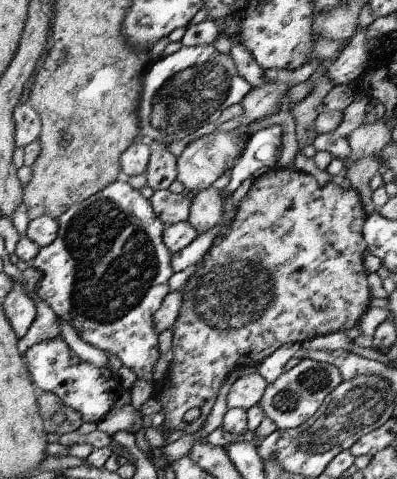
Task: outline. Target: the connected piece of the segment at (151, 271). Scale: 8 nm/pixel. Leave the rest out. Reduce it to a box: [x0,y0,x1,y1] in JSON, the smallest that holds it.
[28,178,179,380]

